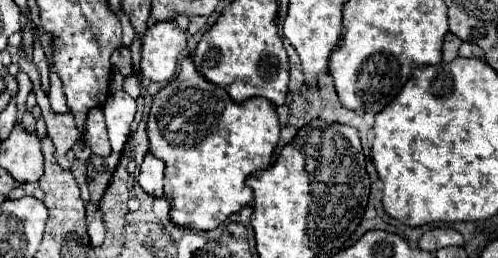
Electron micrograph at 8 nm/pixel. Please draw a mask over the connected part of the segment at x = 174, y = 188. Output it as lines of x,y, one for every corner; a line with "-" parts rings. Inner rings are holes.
184,58
182,60
182,68
180,68
180,74
176,76
176,80
168,82
156,96
154,96
154,102
152,102
152,108
150,108
150,116
148,116
148,138
150,138
150,152
164,160
166,162
166,178
164,178
164,198
170,202
170,218
174,224
178,226
188,226
188,228
196,228
196,230
214,230
218,224
222,224
230,214
238,212
240,208
244,206
250,206
252,202
252,188
246,184
246,178
256,172
256,170
264,170
270,166
270,160
272,160
272,152
278,144
278,138
280,138
280,124
278,124
278,114
276,114
276,106
266,100
266,98
250,98
242,104
234,102
224,88
212,84
210,80
206,80
202,74
198,74
198,70
194,68
192,60
190,58

